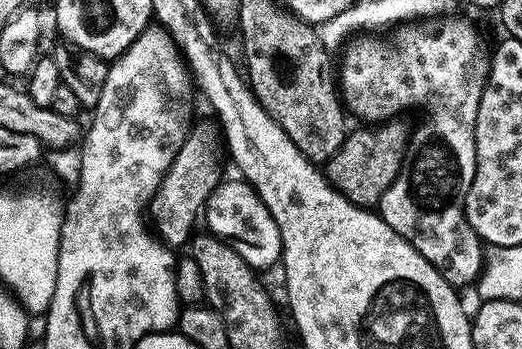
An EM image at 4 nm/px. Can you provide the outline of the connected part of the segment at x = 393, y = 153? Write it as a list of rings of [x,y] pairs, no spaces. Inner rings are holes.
[[[388,120],[370,128],[352,129],[350,141],[355,141],[355,150],[344,148],[336,152],[334,158],[326,163],[327,180],[334,190],[340,190],[354,206],[364,208],[378,207],[381,196],[393,184],[403,163],[407,150],[409,134],[401,120]]]

